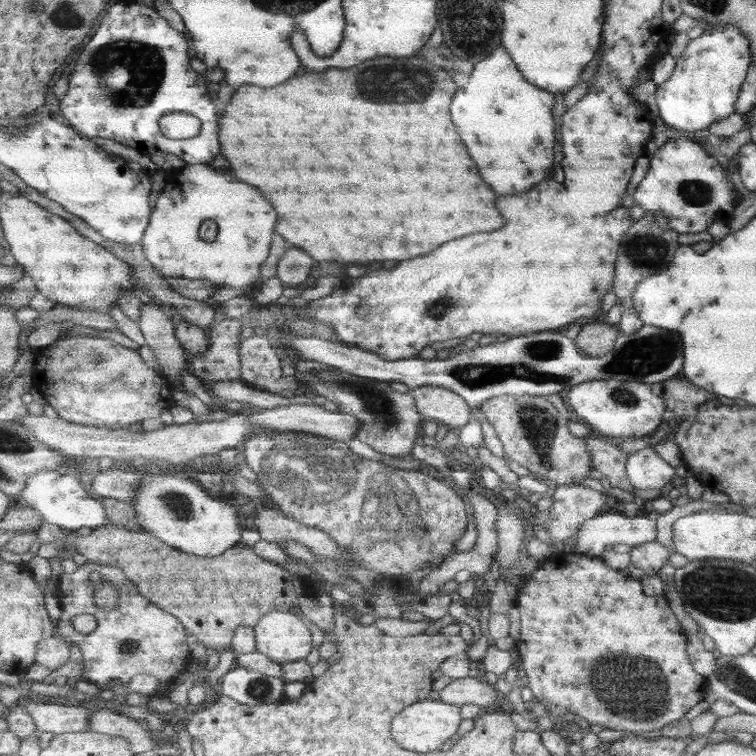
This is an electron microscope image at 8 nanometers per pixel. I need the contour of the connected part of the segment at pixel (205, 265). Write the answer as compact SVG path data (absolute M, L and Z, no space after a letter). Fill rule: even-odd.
M211 164L186 166L175 180L168 181L159 195L151 224L143 239L143 252L146 258L164 278L206 279L218 283L220 292L209 299L211 304L232 300L236 296L254 297L264 286L262 264L270 258L270 246L278 224L278 212L262 196L258 188L256 190L242 190L242 188L256 188L256 186L248 186L246 182L240 182L232 174L218 172ZM206 220L216 220L220 224L214 242L204 242L200 236L200 226Z

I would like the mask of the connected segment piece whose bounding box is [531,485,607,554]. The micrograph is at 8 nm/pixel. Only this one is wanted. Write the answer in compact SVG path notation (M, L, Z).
M569 485L552 488L549 493L552 496L551 506L549 510L538 509L535 518L531 518L532 526L535 524L546 528L548 536L552 538L552 543L549 544L549 551L552 554L557 552L556 545L558 542L568 540L570 536L580 535L581 527L592 518L597 518L600 514L606 511L607 493L604 491L597 492L588 486L584 485Z

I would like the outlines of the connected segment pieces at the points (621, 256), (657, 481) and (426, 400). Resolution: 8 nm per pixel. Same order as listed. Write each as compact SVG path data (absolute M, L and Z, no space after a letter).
M645 214L639 220L634 220L634 225L622 236L622 242L618 245L614 284L610 291L620 299L632 296L642 279L661 271L672 260L676 247L680 245L678 236L668 227L668 220L662 214Z
M652 446L634 452L625 467L631 488L637 490L660 490L670 483L672 477L681 469L667 464Z
M430 385L419 386L410 392L415 396L420 412L425 414L428 420L442 420L455 430L475 421L468 400L454 390Z

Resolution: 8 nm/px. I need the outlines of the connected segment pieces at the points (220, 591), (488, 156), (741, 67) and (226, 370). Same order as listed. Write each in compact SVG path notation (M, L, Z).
M115 523L93 529L92 533L87 536L82 536L78 533L71 533L66 538L66 541L67 545L72 548L75 547L76 552L85 555L90 561L122 567L127 572L127 576L137 585L137 588L139 588L139 592L142 595L148 594L148 598L150 598L152 602L155 602L158 606L163 607L164 610L168 610L168 612L175 614L184 623L184 626L187 626L190 635L197 636L199 641L202 642L202 644L204 644L206 647L212 647L216 650L232 649L237 630L244 626L250 626L252 628L257 627L260 624L262 617L266 616L266 614L271 613L272 611L292 612L294 606L301 606L298 595L296 595L296 590L294 589L294 584L292 581L293 575L289 572L289 569L283 568L274 562L264 560L262 556L256 554L254 547L244 543L234 546L234 548L228 550L228 552L220 555L220 558L214 558L214 560L222 560L222 562L196 562L196 560L190 560L190 554L188 554L188 551L180 550L175 546L170 546L170 544L164 542L164 540L160 540L158 536L154 536L148 531L132 529L130 527L116 525Z
M502 44L488 58L477 64L470 82L462 86L454 98L452 116L456 118L456 126L460 126L460 136L464 138L464 142L468 142L472 158L476 158L476 164L480 166L480 174L484 174L484 182L492 184L492 190L496 190L498 196L516 196L528 192L534 184L542 182L550 174L548 170L552 170L554 164L556 122L552 116L552 106L556 104L555 94L528 82Z
M706 24L703 28L702 35L688 43L670 78L656 90L659 117L670 127L690 133L704 130L734 113L746 69L754 62L746 36L734 26Z
M217 319L208 330L210 336L210 350L206 350L204 356L192 358L193 374L203 381L218 382L221 380L241 380L243 378L242 364L242 336L243 325L248 322L247 319Z

